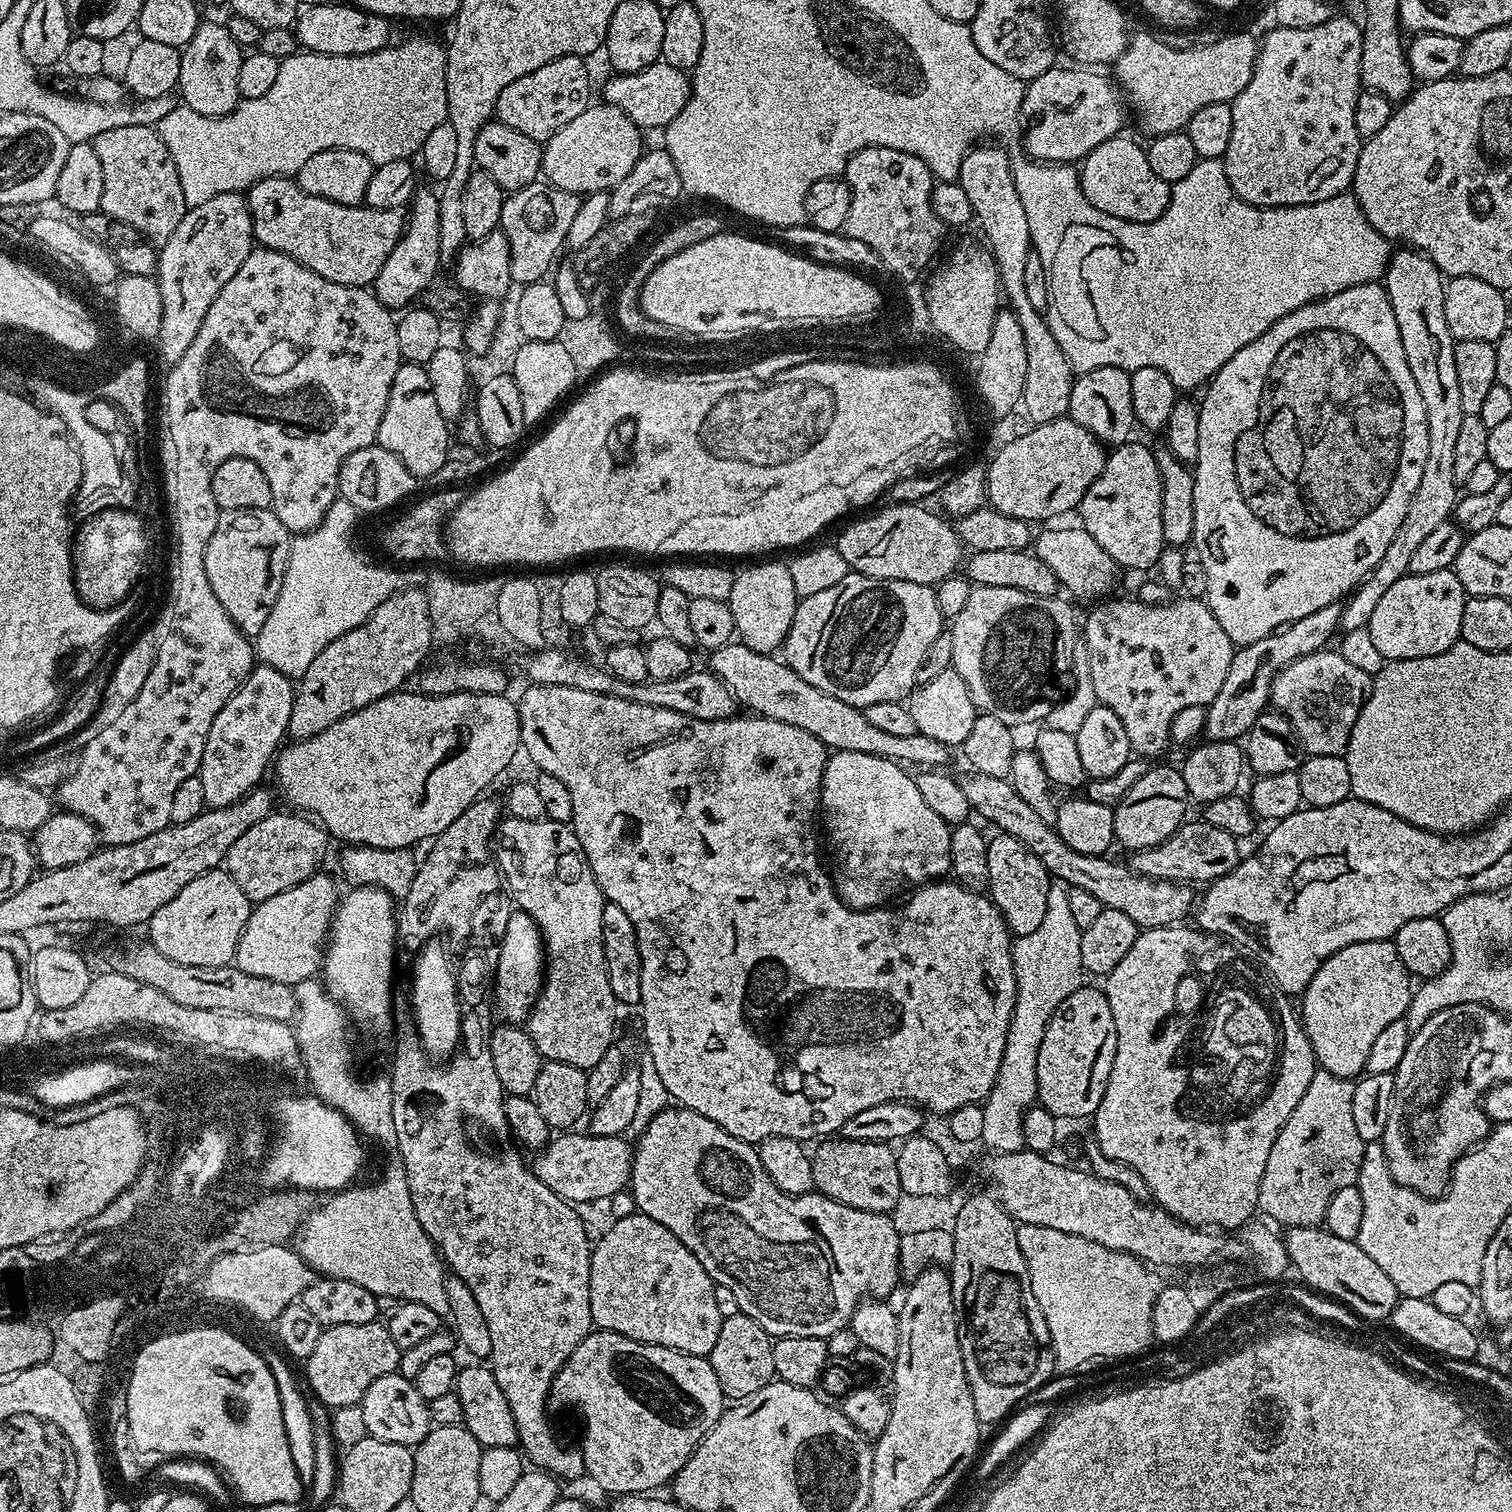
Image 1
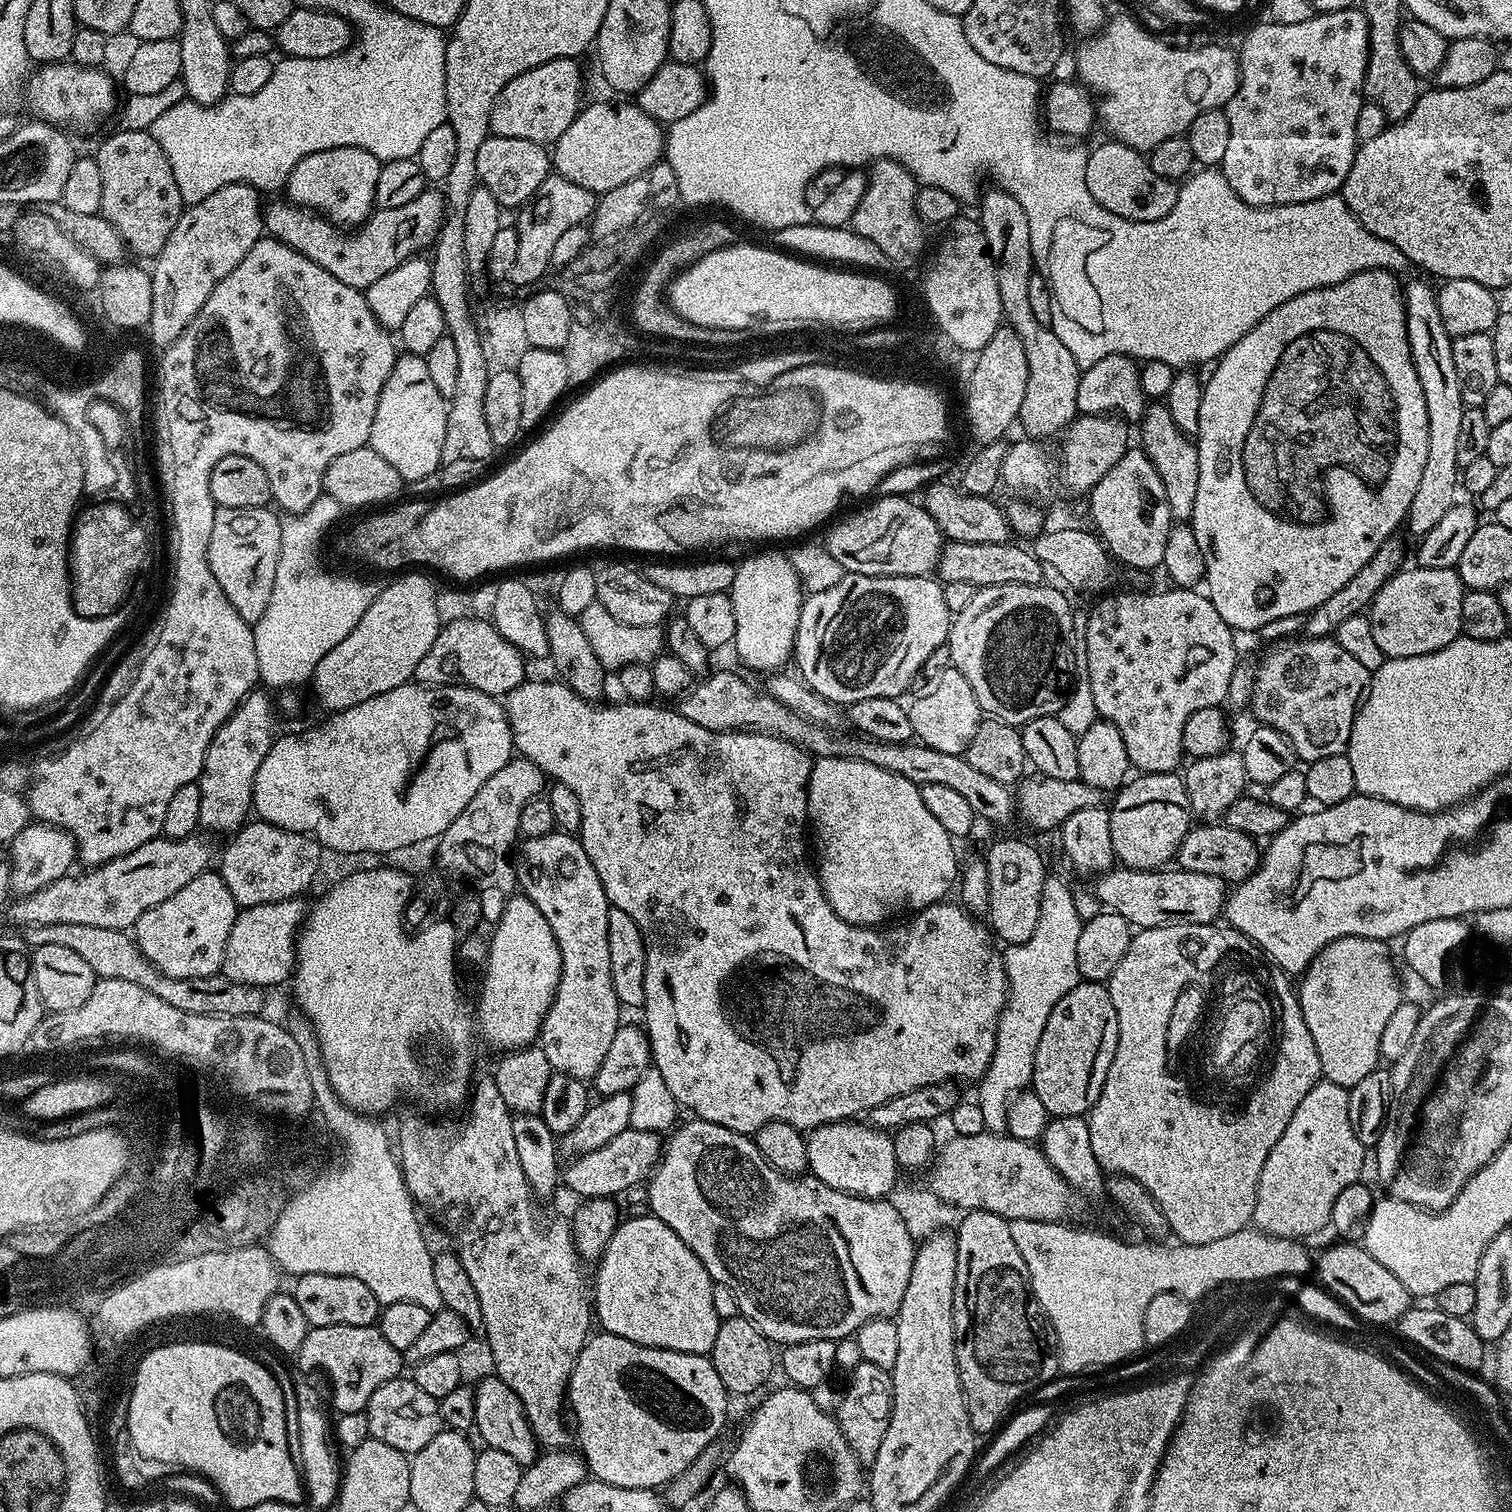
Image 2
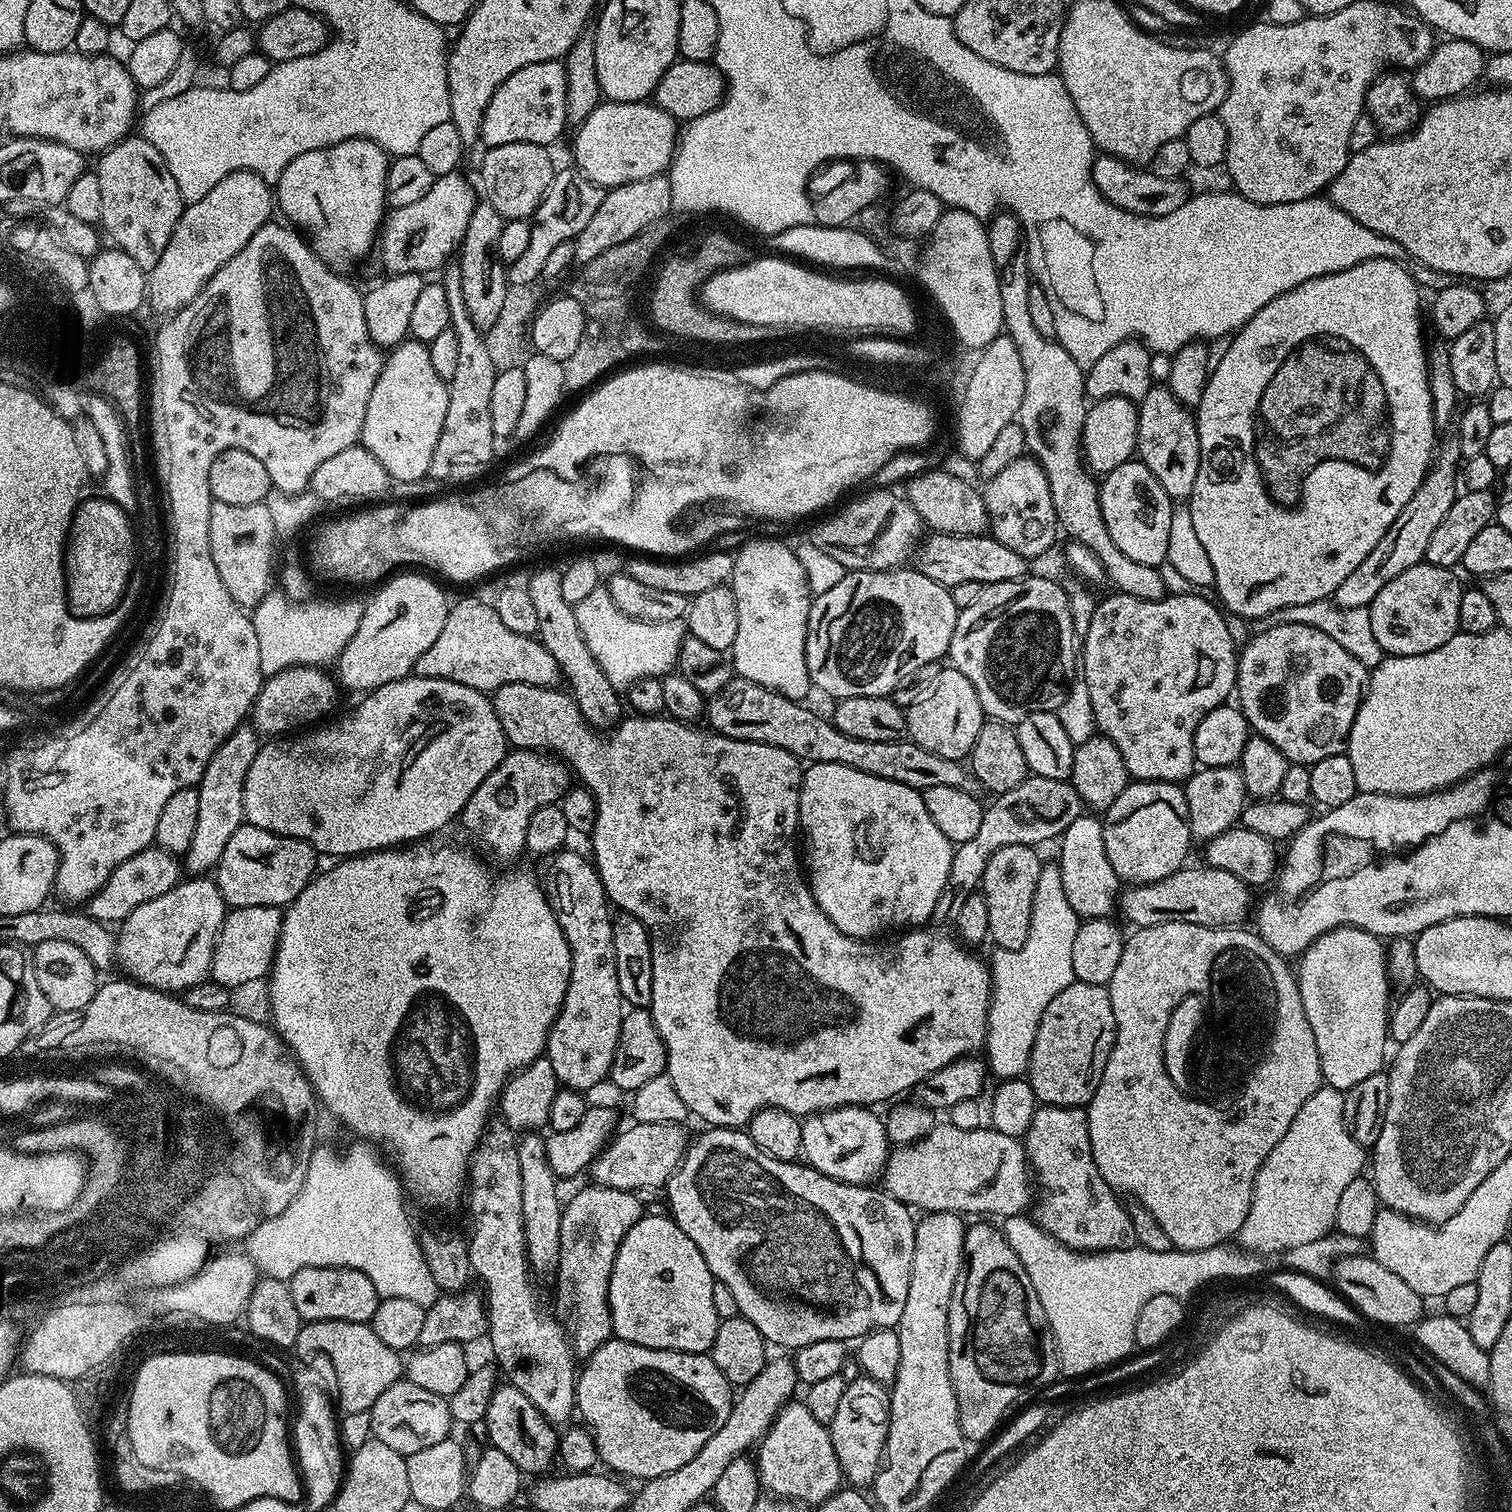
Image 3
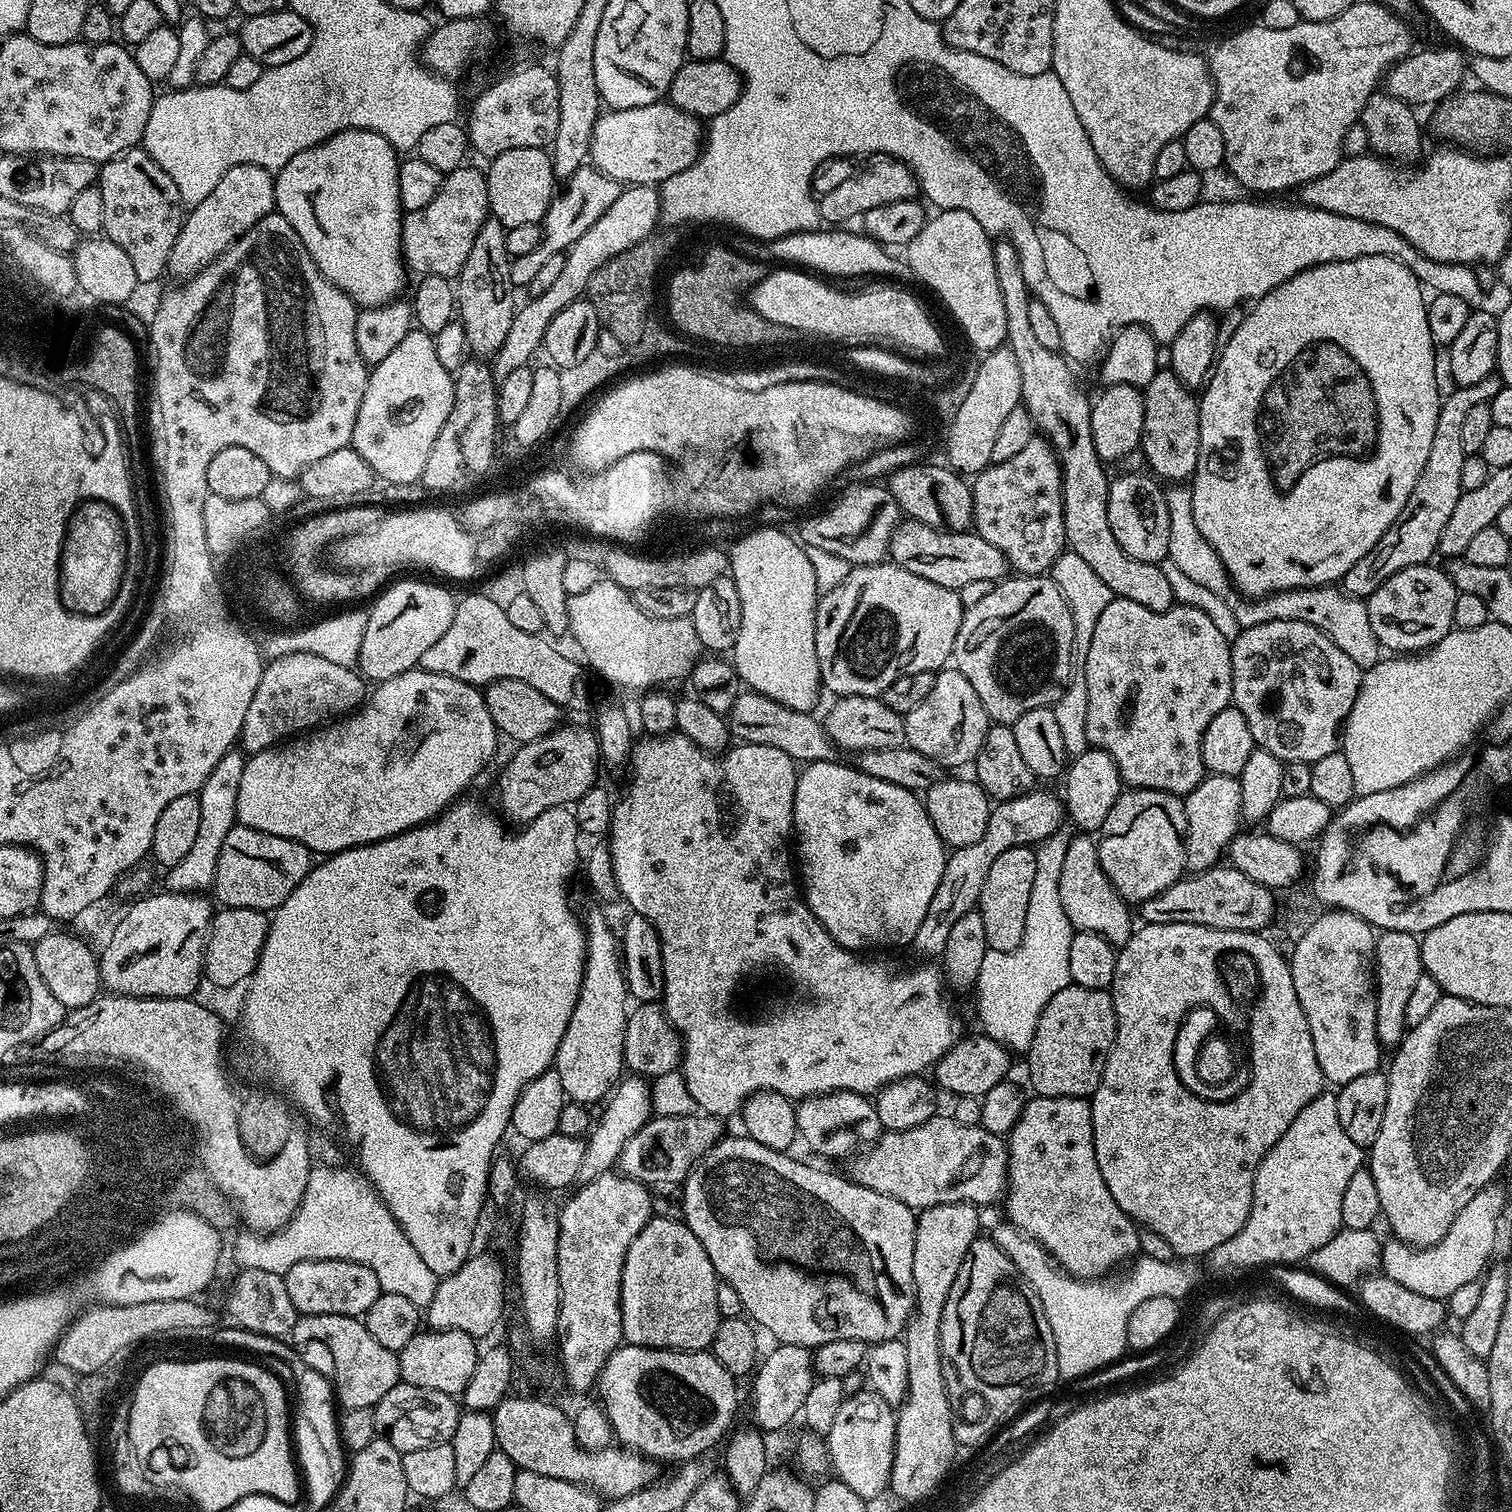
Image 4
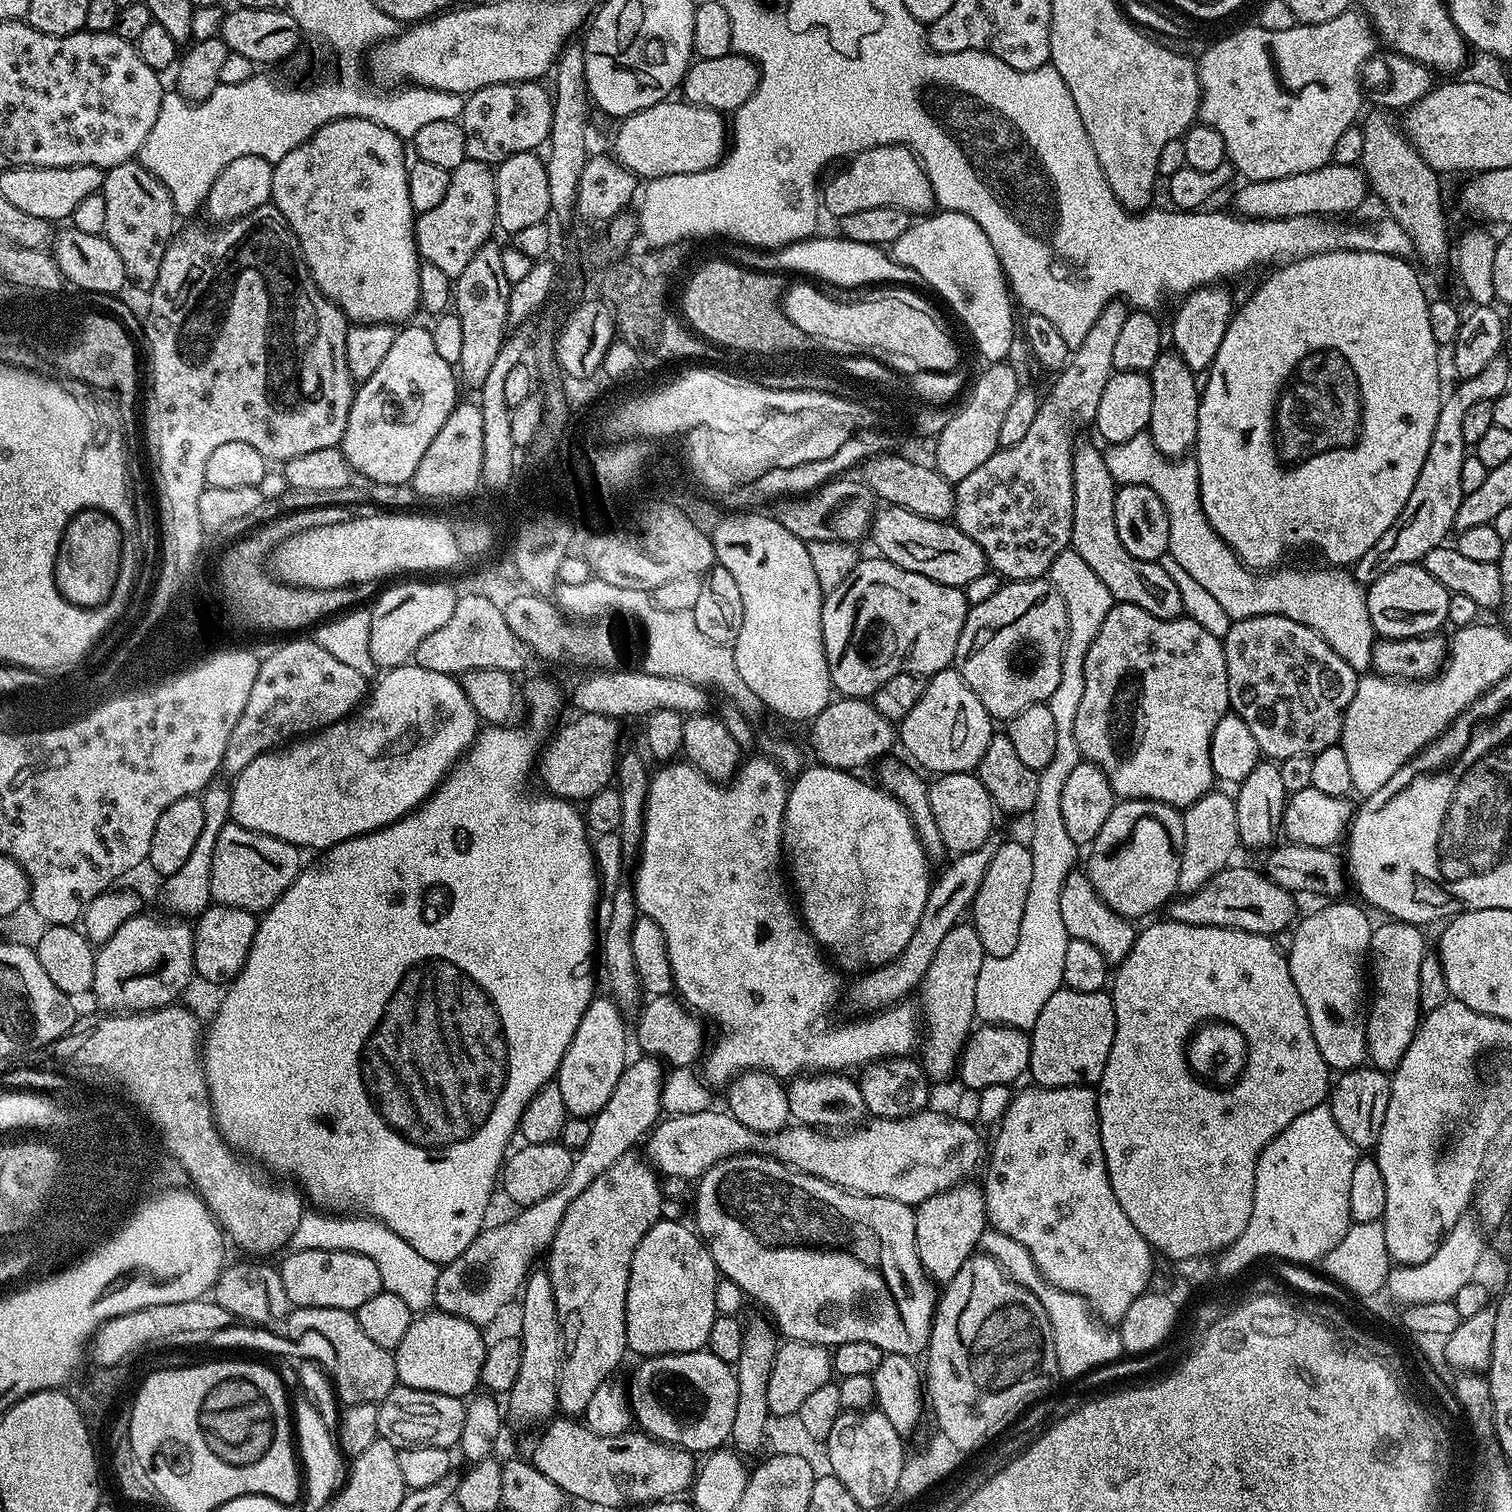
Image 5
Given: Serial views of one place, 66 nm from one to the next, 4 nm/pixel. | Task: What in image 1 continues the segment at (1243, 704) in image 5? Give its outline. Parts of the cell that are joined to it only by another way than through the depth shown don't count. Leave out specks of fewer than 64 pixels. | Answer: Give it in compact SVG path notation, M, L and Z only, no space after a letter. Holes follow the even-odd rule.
M1321 650L1290 662L1273 678L1270 704L1292 723L1308 756L1343 756L1358 714L1368 700L1373 677L1346 662L1343 651Z

